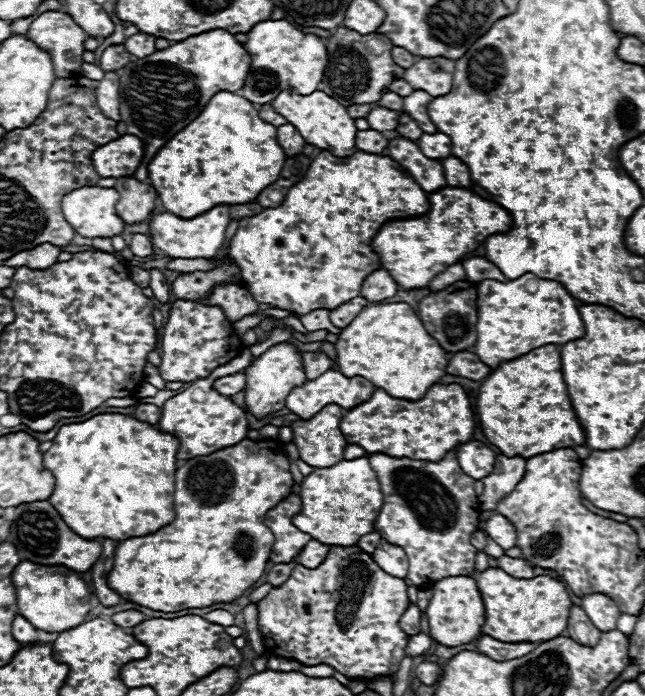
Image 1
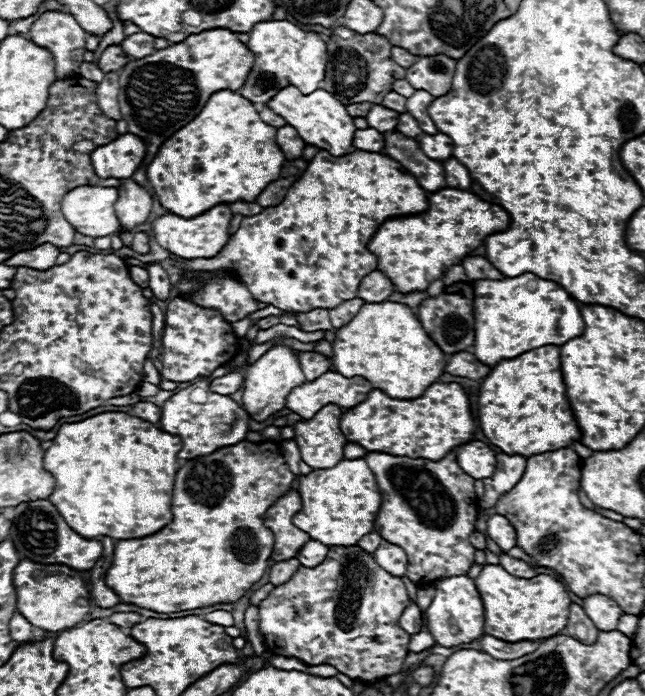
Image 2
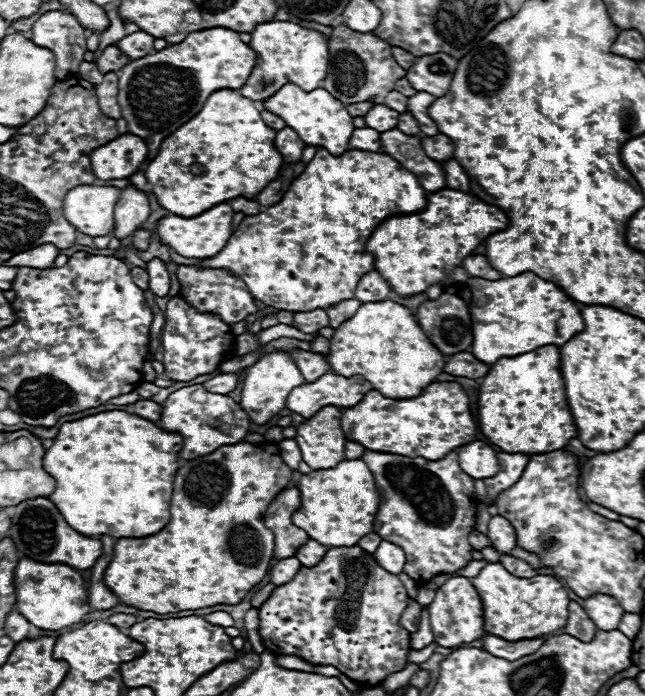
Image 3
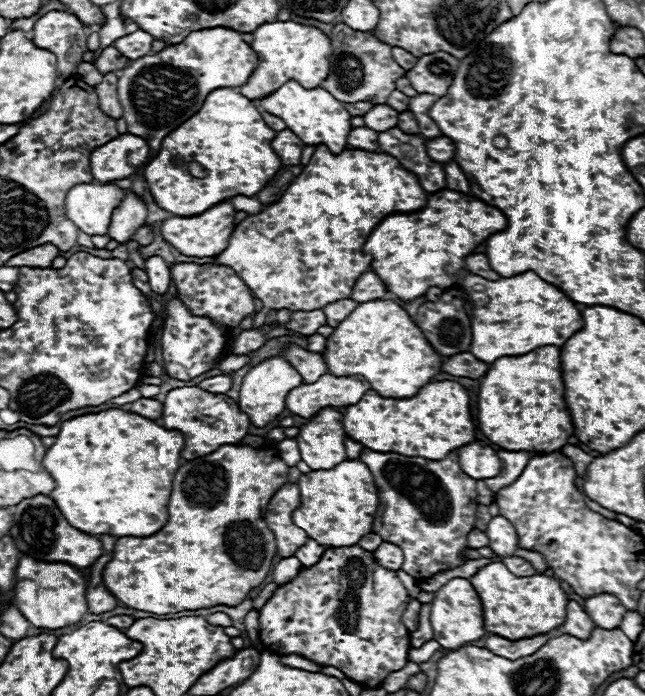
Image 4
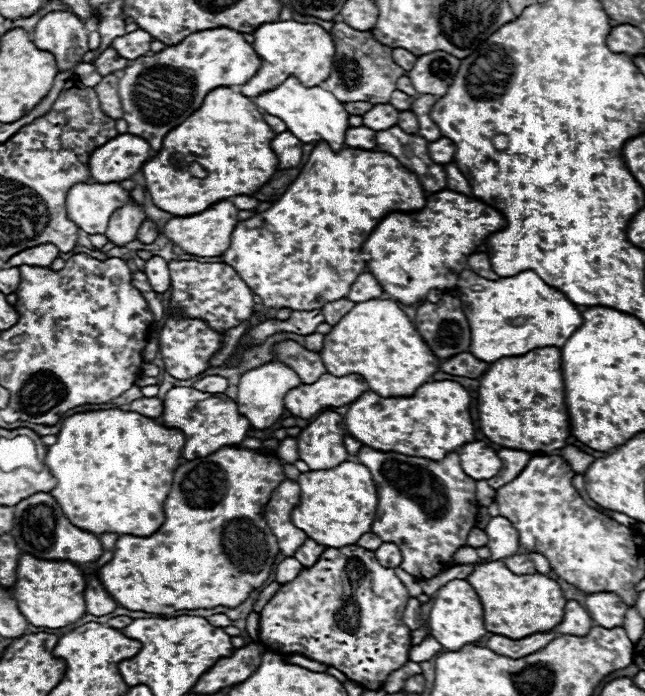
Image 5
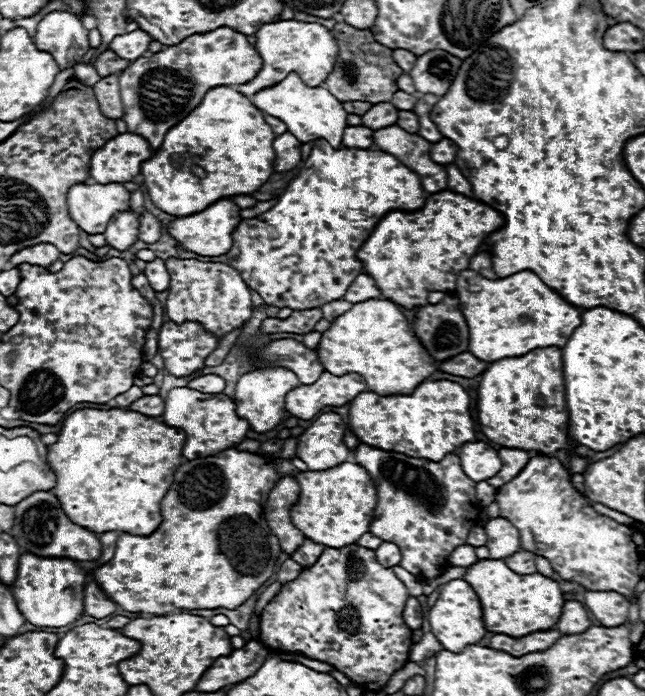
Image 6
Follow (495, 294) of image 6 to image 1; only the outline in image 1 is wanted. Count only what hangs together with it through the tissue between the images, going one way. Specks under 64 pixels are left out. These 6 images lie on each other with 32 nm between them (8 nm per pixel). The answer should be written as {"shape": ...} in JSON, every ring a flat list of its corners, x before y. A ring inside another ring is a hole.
{"shape":[[524,274,516,280,482,280,476,284,478,288,478,322,476,322,476,344,474,354,490,368,506,360,514,360,534,348,546,344,566,344,584,336,584,322,578,312,576,300,568,294,568,290,554,280,538,280,534,292,526,288,528,280,534,280,534,274]]}

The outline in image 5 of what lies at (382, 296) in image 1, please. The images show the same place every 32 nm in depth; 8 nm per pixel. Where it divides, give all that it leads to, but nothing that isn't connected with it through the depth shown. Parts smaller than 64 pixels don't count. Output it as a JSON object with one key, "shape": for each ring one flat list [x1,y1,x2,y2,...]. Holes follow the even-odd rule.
{"shape":[[364,272,356,278,356,282,352,284,346,300,352,302,366,302,366,300,374,300,374,298,382,298,384,292,380,288,380,284,376,282,376,278,370,272]]}

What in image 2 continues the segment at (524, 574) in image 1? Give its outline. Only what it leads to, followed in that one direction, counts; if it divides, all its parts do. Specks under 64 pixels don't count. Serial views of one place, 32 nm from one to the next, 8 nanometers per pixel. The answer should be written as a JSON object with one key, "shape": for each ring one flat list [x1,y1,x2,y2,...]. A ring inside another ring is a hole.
{"shape":[[502,554,500,556,500,566,506,570,506,572,512,572,512,576,520,576,520,578,532,578,536,576,534,568,524,562,524,560,518,560,518,558,512,558,508,554]]}

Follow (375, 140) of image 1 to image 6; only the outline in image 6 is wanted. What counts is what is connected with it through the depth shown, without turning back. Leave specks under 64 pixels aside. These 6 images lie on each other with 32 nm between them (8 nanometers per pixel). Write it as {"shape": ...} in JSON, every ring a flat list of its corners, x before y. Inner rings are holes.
{"shape":[[348,126,342,136,346,148,372,148,372,130,366,126]]}

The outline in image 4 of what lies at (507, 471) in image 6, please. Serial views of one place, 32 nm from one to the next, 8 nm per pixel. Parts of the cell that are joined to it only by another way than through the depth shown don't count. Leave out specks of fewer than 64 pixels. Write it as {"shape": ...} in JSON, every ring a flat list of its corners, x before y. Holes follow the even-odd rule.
{"shape":[[500,450,498,458,502,460,502,470,492,480,486,480,488,488,494,494,500,488,512,484,512,480,516,480,516,476,520,476,520,472,526,468,526,464,532,458,532,454,530,452,508,452,508,450]]}

